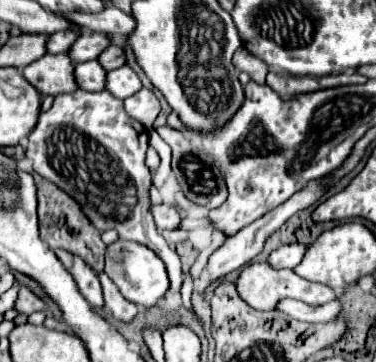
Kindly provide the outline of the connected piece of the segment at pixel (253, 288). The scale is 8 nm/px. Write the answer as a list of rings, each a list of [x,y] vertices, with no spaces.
[[[267,261],[263,263],[249,263],[243,267],[239,279],[237,279],[237,289],[239,295],[255,309],[259,311],[273,311],[275,305],[283,299],[299,299],[305,301],[309,305],[323,305],[335,299],[335,291],[327,289],[325,285],[319,283],[311,283],[305,281],[303,277],[297,277],[297,273],[293,269],[273,269],[271,265],[267,265]]]

